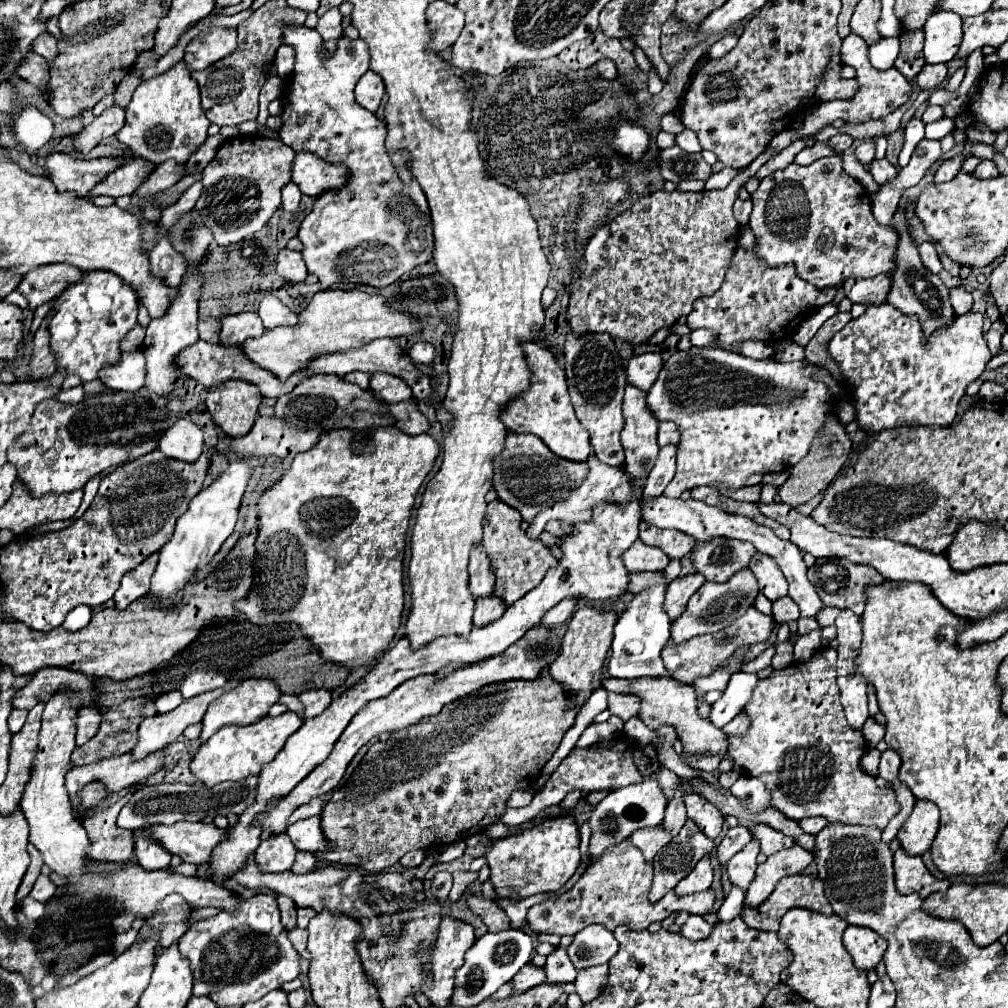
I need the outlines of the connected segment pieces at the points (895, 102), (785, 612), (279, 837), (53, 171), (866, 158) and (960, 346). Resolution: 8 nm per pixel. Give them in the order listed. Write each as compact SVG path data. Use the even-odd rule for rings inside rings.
M850 34L848 38L844 38L844 40L842 40L842 50L840 50L840 54L842 54L842 62L844 62L844 64L856 68L856 82L858 82L856 94L854 94L850 100L830 100L830 102L824 102L824 104L814 106L812 110L806 112L804 126L802 126L798 132L786 128L784 132L780 132L780 136L774 136L774 138L772 138L770 148L774 148L776 152L782 152L782 150L788 148L792 142L814 136L820 128L832 124L832 122L838 120L838 118L842 118L844 122L852 122L852 124L868 122L868 120L880 120L880 118L888 116L890 112L898 110L904 102L908 102L908 98L910 98L910 94L912 94L912 84L910 84L896 68L876 70L876 68L870 64L870 60L868 60L868 46L864 44L864 40L860 40L860 36Z
M788 596L776 600L772 604L772 612L774 612L774 620L780 622L780 624L782 622L794 622L794 620L800 618L800 612L796 608L796 602L792 602Z
M274 834L260 842L254 858L260 872L276 874L276 872L288 872L292 868L294 856L296 848L292 840L288 840L288 834Z
M52 154L44 160L44 166L50 170L50 180L58 190L86 198L96 184L122 166L122 158L74 160L70 154Z
M872 140L860 142L858 148L854 150L854 154L856 154L856 158L858 158L862 164L870 164L870 162L874 160L874 156L876 156L876 146L874 146Z
M888 302L868 306L860 318L850 320L828 344L830 354L838 362L844 380L854 388L856 396L856 422L868 432L882 432L898 426L950 426L958 412L958 402L966 394L966 386L982 376L992 354L982 336L984 316L968 312L956 316L956 322L946 330L934 332L924 344L922 328L916 316L902 314Z

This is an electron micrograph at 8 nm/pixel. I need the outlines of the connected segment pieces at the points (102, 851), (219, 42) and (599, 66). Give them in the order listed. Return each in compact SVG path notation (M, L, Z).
M120 804L106 808L104 812L96 812L82 820L84 830L88 832L90 846L86 848L86 856L90 860L100 862L122 862L128 860L134 852L134 838L130 830L122 830L116 824Z
M212 28L200 32L186 46L184 62L188 70L204 70L210 64L236 52L236 28Z
M602 58L594 64L594 68L598 70L598 76L606 78L606 80L612 80L616 78L616 64L610 60L610 58Z

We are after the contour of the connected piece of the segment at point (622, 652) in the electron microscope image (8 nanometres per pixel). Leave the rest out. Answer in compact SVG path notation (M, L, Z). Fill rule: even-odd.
M670 560L662 570L664 580L636 594L628 604L622 616L614 626L614 642L612 642L612 658L608 664L608 672L614 678L670 678L672 674L664 668L660 652L670 638L670 618L664 612L664 596L670 586L680 576L680 560Z

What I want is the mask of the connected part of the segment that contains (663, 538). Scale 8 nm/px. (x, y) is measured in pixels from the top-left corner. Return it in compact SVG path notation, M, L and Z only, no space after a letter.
M648 522L640 524L640 540L662 548L670 558L686 556L696 544L696 540L684 532L662 530L662 528L656 528L654 524L648 524Z

